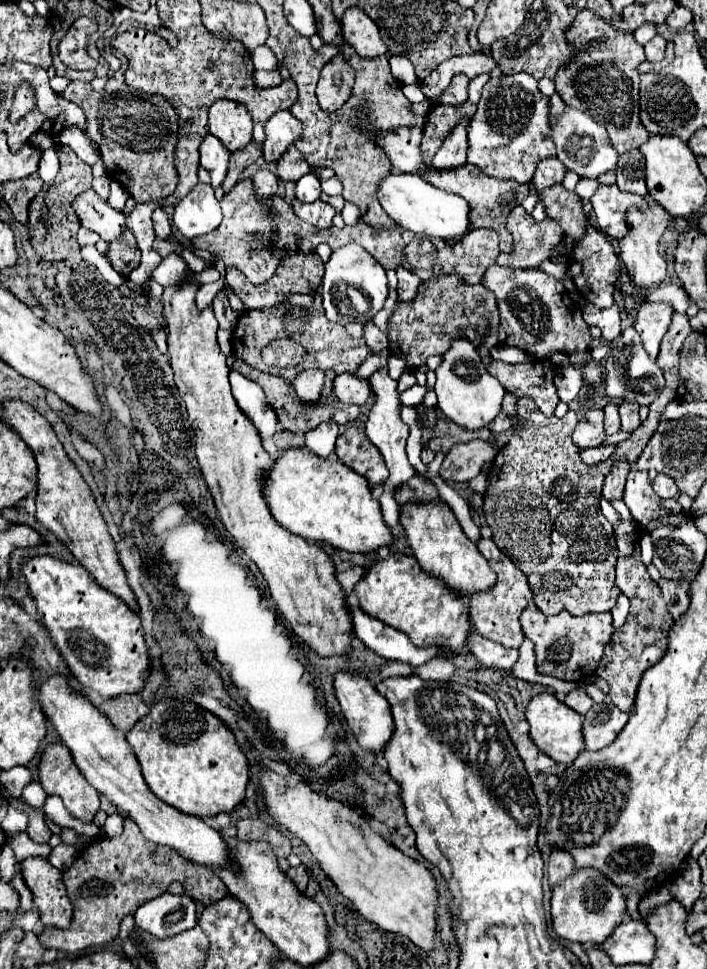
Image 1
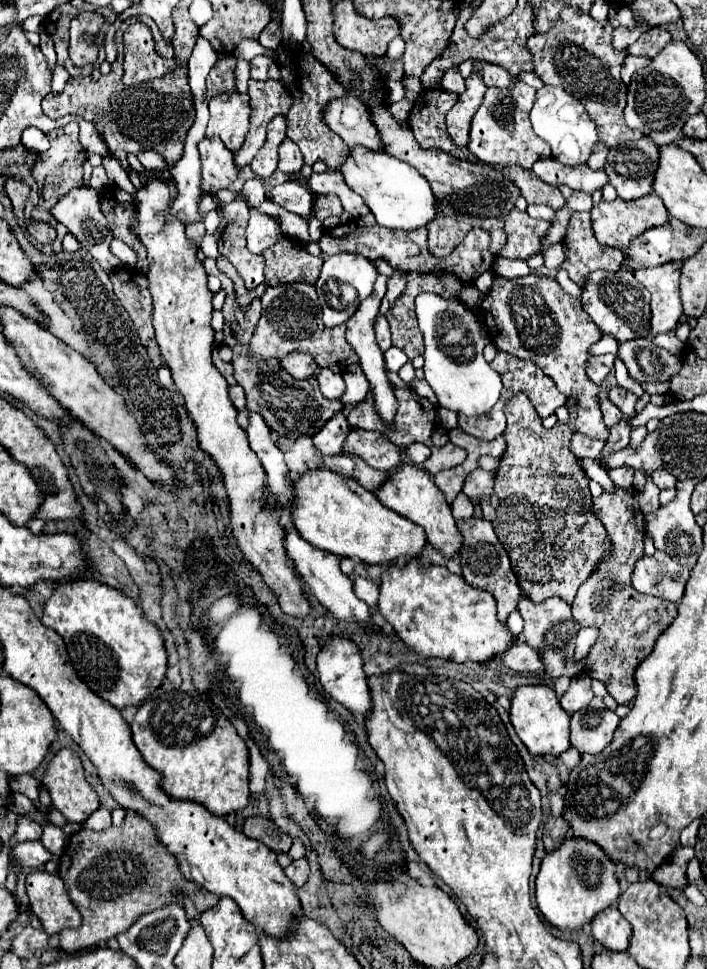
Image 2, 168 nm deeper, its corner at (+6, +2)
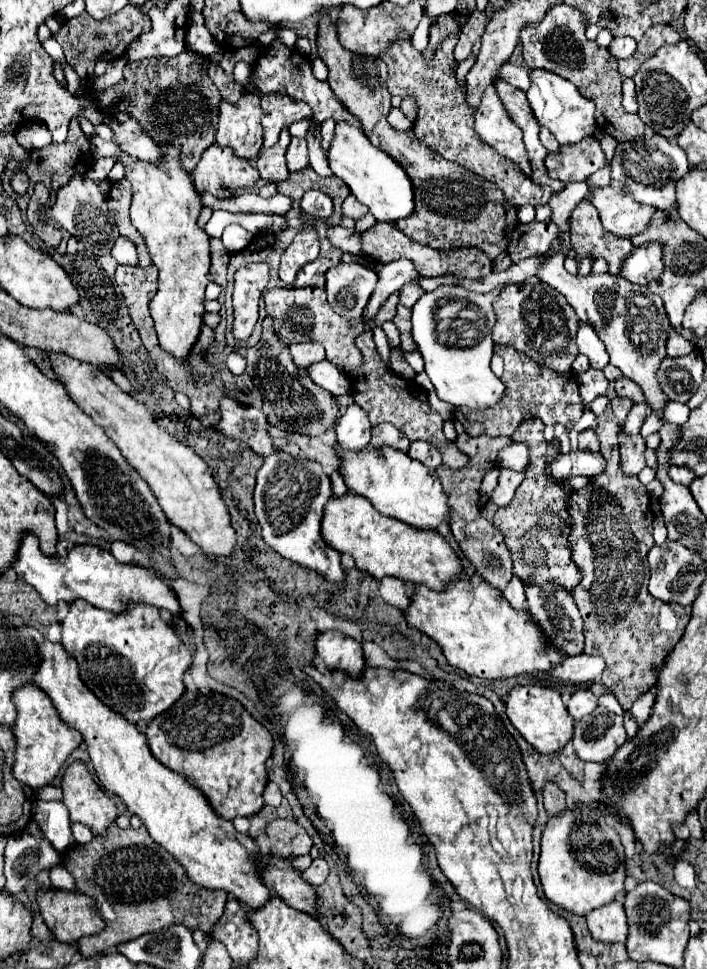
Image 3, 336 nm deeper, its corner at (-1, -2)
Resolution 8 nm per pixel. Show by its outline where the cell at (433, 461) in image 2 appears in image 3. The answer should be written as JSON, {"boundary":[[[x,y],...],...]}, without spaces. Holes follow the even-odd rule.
{"boundary":[[[371,330],[363,332],[363,336],[359,336],[359,340],[355,340],[355,344],[363,352],[363,364],[349,376],[349,380],[351,380],[351,390],[355,396],[355,402],[369,414],[371,426],[391,422],[409,440],[425,440],[425,442],[433,444],[443,456],[443,466],[453,468],[453,470],[465,468],[469,464],[469,456],[459,452],[459,448],[453,442],[445,440],[443,428],[441,428],[443,418],[437,416],[437,412],[431,410],[431,406],[427,404],[427,390],[421,388],[413,380],[405,380],[405,378],[393,374],[391,368],[385,366],[385,362],[381,360],[381,356],[375,348]]]}

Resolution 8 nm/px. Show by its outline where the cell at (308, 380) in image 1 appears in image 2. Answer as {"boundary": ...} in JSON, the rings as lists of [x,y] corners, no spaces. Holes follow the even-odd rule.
{"boundary":[[[292,352],[292,354],[284,356],[282,366],[284,366],[284,370],[288,370],[288,372],[290,372],[294,378],[298,378],[298,380],[310,378],[310,376],[314,376],[316,370],[318,370],[316,360],[312,360],[312,356],[308,356],[306,352]]]}

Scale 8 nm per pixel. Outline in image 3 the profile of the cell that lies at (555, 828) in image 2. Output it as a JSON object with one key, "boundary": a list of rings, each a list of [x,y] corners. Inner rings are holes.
{"boundary":[[[547,782],[545,784],[545,788],[543,788],[543,802],[545,802],[545,810],[547,810],[547,814],[553,818],[553,816],[561,816],[563,814],[563,810],[567,808],[567,804],[565,804],[565,794],[555,786],[555,784],[551,784],[551,782]]]}

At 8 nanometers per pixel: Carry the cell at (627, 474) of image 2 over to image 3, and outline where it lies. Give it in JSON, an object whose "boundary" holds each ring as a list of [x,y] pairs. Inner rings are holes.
{"boundary":[[[619,432],[621,444],[621,468],[625,476],[637,476],[643,468],[645,468],[645,440],[641,436],[623,436],[623,432]]]}

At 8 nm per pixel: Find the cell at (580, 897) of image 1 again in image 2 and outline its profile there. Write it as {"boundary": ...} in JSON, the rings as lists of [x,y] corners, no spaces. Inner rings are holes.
{"boundary":[[[568,830],[566,840],[542,858],[534,894],[540,912],[552,926],[560,930],[574,930],[590,924],[598,912],[612,906],[620,896],[620,886],[614,862],[604,856],[604,850],[598,844],[592,844],[592,840],[574,838],[572,830]]]}

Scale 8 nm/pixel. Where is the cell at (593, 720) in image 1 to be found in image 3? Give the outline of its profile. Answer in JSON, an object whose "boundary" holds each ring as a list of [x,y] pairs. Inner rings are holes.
{"boundary":[[[597,706],[589,716],[575,724],[573,746],[585,762],[605,762],[621,744],[627,742],[623,718]]]}

